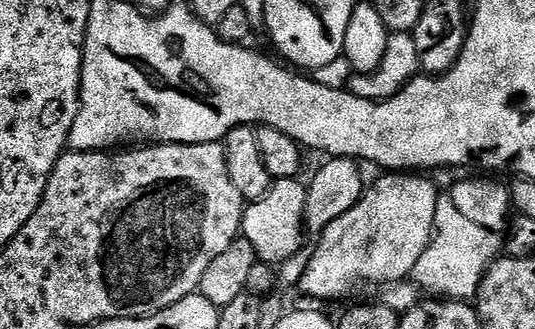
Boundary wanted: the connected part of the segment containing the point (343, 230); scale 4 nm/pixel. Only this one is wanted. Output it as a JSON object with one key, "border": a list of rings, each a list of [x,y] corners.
{"border":[[[386,172],[365,192],[356,206],[330,222],[312,250],[311,261],[299,284],[299,291],[316,300],[336,300],[360,284],[390,285],[405,281],[423,256],[434,233],[436,204],[440,194],[435,184],[414,172]]]}

